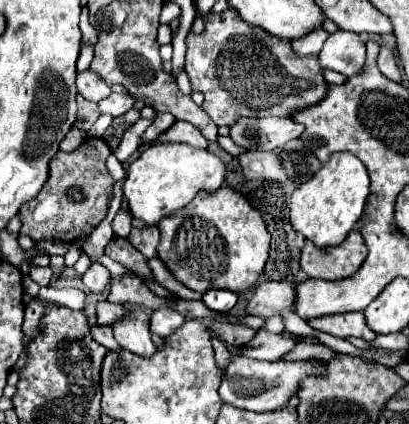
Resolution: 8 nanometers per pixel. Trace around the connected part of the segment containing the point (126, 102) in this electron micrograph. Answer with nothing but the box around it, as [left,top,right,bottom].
[99,93,135,117]

